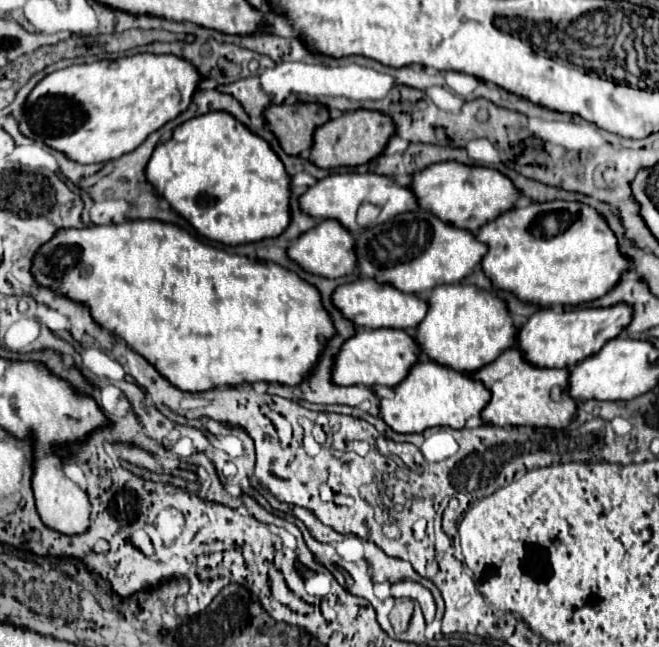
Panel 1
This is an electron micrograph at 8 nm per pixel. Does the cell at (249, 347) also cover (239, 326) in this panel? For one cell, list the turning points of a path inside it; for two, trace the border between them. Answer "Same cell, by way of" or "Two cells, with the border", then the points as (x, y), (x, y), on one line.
Same cell, by way of (249, 331)

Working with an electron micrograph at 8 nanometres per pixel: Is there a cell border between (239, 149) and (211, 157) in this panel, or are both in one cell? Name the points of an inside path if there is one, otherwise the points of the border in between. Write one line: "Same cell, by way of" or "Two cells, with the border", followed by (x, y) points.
Same cell, by way of (235, 159)

